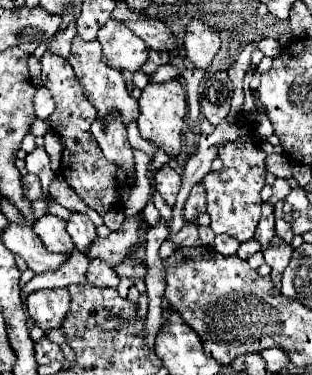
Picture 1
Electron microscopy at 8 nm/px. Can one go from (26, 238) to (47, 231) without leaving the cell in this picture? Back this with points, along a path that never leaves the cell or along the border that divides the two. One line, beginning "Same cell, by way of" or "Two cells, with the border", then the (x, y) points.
Two cells, with the border (32, 227), (34, 233), (36, 233), (36, 235), (43, 241), (43, 244), (46, 246), (46, 249), (48, 249), (48, 251), (69, 255)

